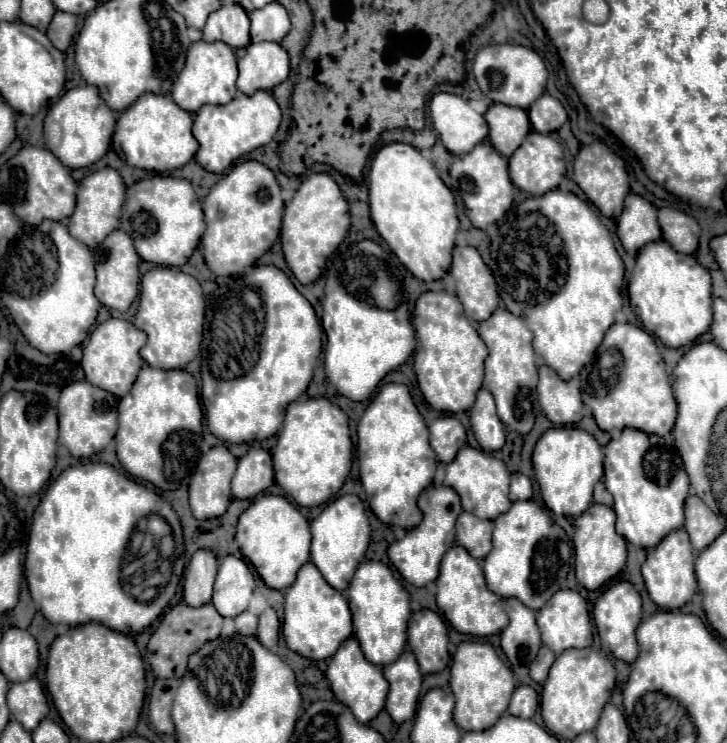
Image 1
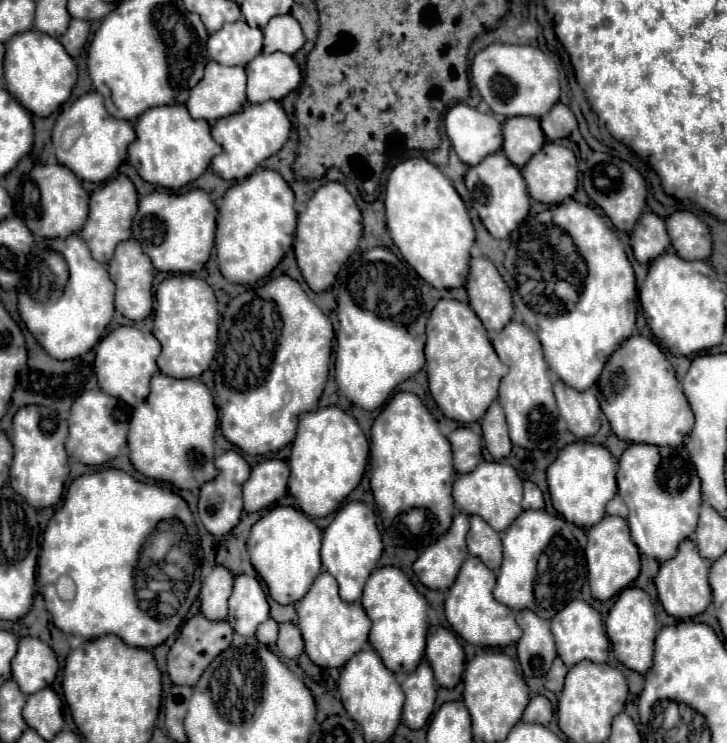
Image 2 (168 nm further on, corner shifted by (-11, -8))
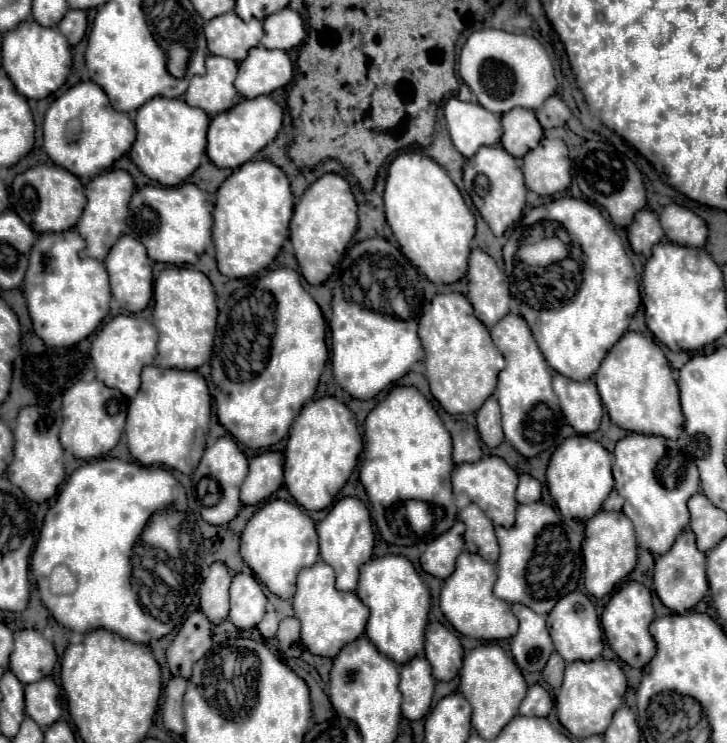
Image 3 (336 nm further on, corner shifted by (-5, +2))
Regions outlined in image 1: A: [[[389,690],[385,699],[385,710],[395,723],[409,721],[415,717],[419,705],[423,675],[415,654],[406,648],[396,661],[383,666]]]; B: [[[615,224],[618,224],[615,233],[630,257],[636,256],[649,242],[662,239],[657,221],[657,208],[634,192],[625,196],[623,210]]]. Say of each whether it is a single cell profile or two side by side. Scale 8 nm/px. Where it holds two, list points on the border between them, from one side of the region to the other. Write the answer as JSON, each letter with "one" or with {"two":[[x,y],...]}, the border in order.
{"A":"one","B":"one"}

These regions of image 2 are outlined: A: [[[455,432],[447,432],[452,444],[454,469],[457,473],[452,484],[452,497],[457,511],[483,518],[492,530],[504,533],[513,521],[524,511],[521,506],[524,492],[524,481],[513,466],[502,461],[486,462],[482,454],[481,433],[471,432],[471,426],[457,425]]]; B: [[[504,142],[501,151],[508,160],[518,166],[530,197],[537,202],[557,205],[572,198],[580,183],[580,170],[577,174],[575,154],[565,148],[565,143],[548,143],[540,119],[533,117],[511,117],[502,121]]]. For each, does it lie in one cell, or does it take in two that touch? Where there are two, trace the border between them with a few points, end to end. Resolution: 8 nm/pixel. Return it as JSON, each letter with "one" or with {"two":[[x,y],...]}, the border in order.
{"A":{"two":[[482,459],[470,471],[457,474]]},"B":{"two":[[547,142],[533,156],[520,168]]}}

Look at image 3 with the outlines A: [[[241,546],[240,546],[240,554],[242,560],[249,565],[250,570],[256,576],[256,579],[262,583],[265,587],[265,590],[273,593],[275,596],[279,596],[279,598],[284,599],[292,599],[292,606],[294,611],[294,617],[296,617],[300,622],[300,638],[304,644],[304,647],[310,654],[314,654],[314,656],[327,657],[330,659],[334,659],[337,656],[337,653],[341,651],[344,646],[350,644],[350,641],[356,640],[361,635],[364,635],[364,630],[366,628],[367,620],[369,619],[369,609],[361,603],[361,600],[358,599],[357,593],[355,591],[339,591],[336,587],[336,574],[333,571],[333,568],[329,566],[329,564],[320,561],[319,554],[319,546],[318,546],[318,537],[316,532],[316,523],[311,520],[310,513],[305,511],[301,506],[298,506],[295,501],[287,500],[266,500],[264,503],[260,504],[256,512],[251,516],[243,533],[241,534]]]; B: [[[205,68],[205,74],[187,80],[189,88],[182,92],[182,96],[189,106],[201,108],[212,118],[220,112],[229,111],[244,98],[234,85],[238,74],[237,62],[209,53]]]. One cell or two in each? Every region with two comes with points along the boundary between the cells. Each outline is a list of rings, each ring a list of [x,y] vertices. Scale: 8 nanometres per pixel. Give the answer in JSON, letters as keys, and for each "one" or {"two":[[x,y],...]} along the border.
{"A":{"two":[[319,560],[304,567],[296,575],[295,590],[292,598]]},"B":"one"}

